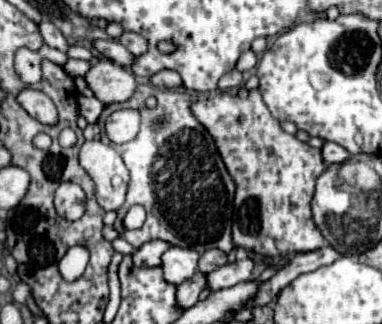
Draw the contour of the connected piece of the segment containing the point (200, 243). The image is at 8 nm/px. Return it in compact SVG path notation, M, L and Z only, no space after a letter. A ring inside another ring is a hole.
M138 85L136 93L128 101L106 105L96 123L100 127L100 141L114 147L114 151L122 155L130 171L126 201L116 211L114 229L118 231L118 237L128 241L134 249L138 249L148 241L160 239L170 243L172 247L186 247L196 253L204 253L208 249L222 249L224 253L232 251L230 227L232 227L236 185L228 175L210 133L196 121L196 117L190 111L190 105L196 99L198 99L196 93L180 89ZM148 97L156 97L154 109L144 107L144 101ZM118 109L138 109L142 115L142 125L136 139L122 145L110 143L104 133L104 121ZM162 115L166 117L166 125L154 131L152 121ZM134 203L146 209L146 221L140 229L126 231L122 227L122 217Z

